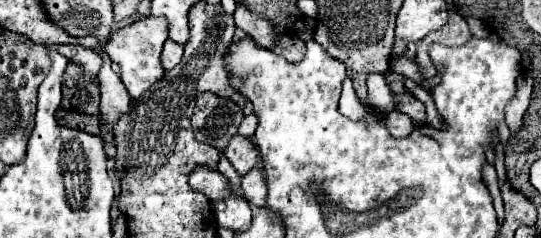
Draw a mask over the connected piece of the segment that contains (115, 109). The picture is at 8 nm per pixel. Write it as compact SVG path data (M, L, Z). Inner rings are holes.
M102 54L102 58L104 58L104 64L102 64L102 70L98 74L100 92L102 92L100 114L106 118L108 128L112 128L114 122L122 116L122 112L128 110L130 96L128 96L128 90L124 88L122 80L118 78L118 74L112 70L110 58L106 58L106 54Z

